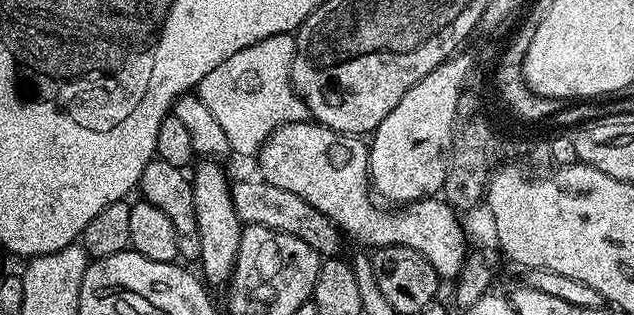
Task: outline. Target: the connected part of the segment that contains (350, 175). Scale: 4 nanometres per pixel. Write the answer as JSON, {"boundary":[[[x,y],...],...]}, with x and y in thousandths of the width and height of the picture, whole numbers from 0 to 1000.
{"boundary":[[[498,384],[479,390],[454,390],[427,422],[421,448],[405,483],[402,514],[412,527],[410,565],[427,587],[440,587],[440,600],[453,600],[453,613],[465,613],[478,625],[503,676],[509,676],[530,711],[546,749],[565,759],[565,775],[584,771],[584,787],[610,781],[647,781],[659,794],[685,844],[697,889],[719,889],[721,870],[733,835],[737,781],[733,784],[733,733],[727,724],[722,673],[710,657],[696,625],[659,632],[655,644],[628,654],[625,663],[607,663],[601,673],[588,648],[582,578],[582,470],[574,438],[560,429],[544,429],[521,403],[513,403]]]}

